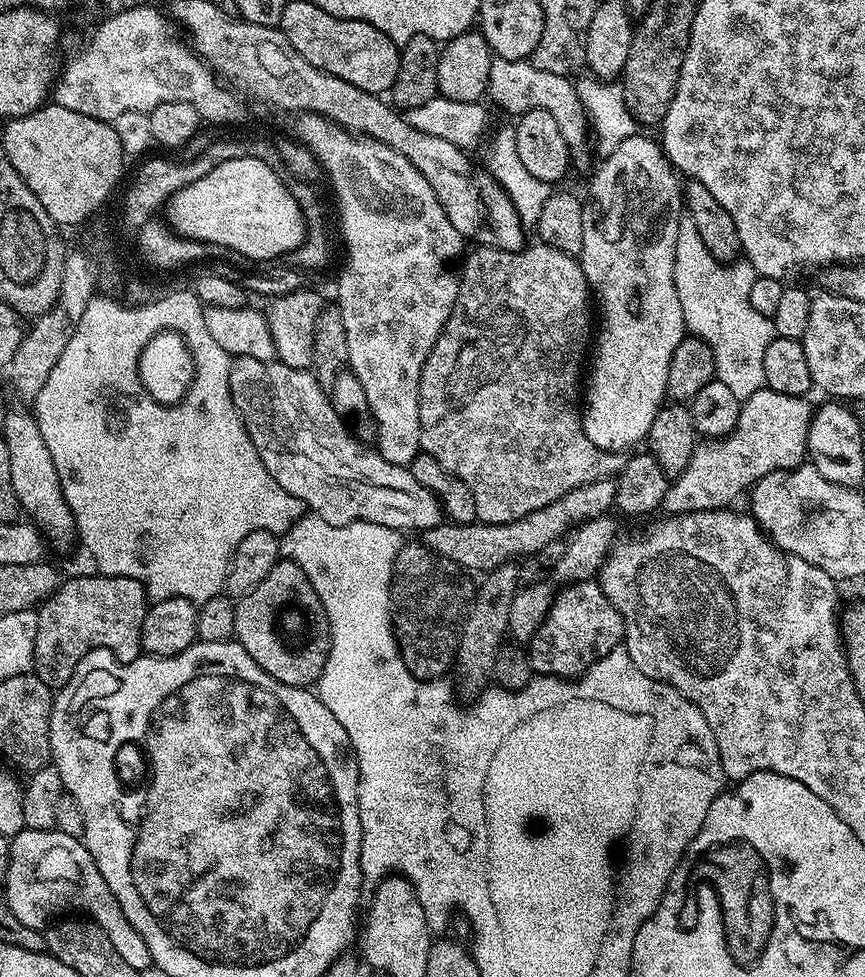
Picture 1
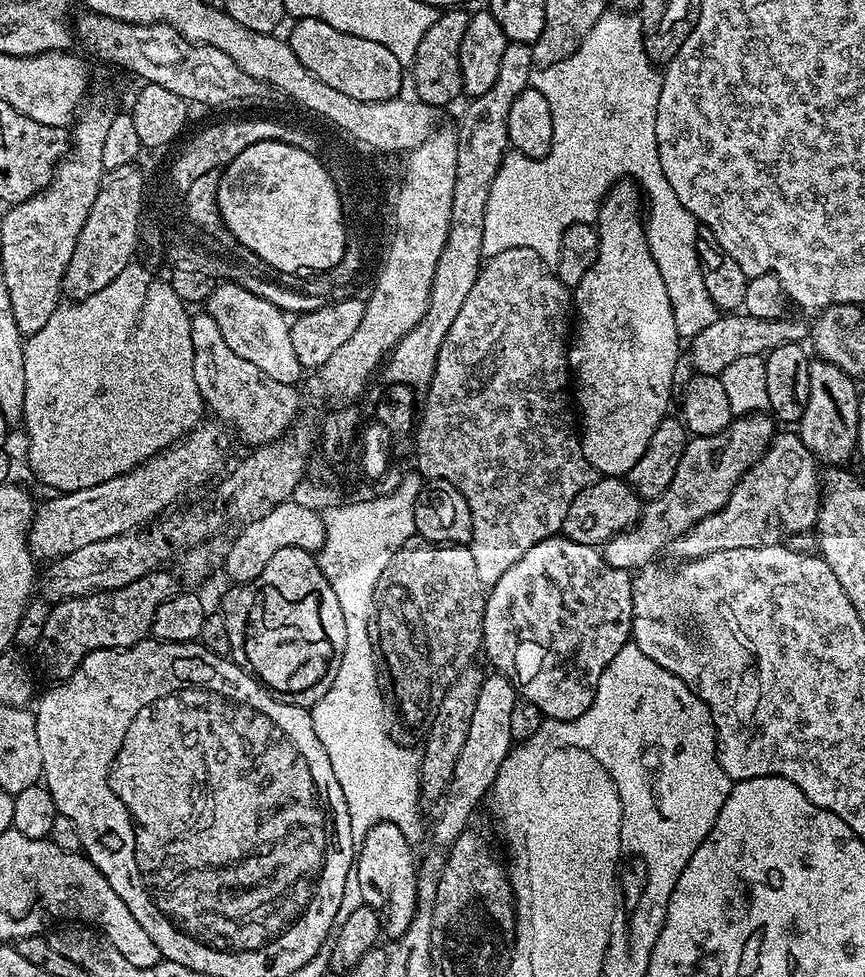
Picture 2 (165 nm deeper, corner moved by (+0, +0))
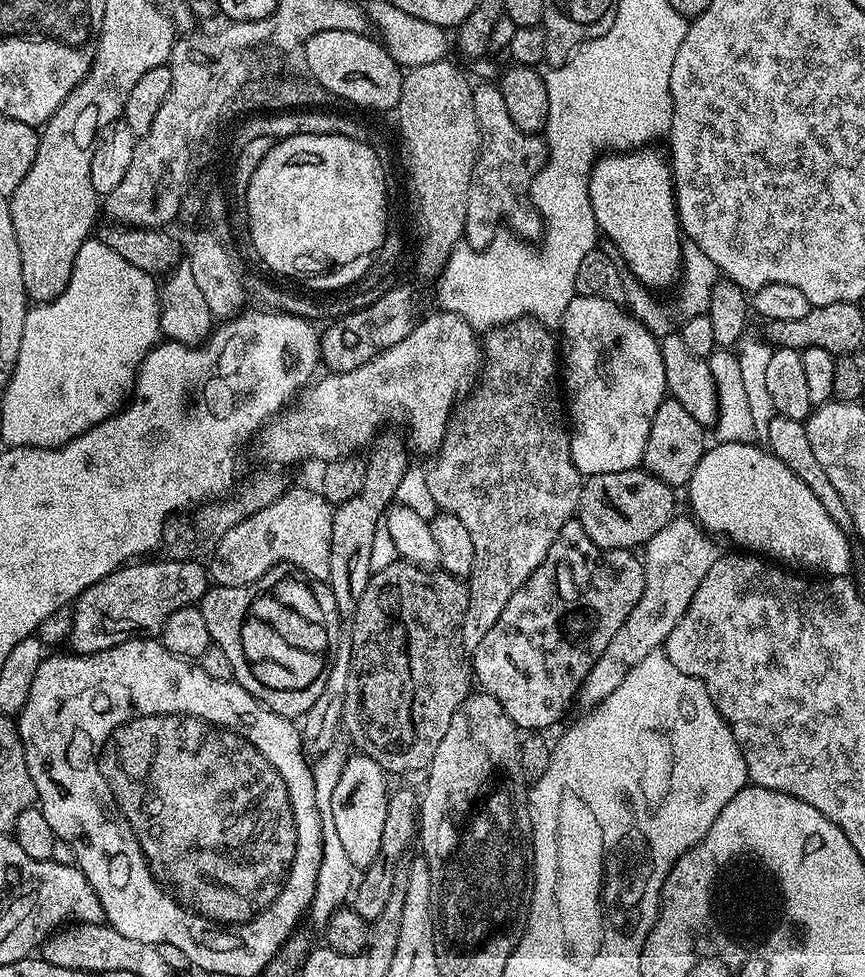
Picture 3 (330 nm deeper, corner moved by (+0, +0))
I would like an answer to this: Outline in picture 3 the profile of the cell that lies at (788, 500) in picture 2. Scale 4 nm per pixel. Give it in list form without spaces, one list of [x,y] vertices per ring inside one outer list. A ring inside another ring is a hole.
[[[674,518],[654,538],[642,548],[642,563],[644,566],[644,589],[642,598],[630,610],[626,622],[618,629],[618,634],[610,638],[610,646],[602,650],[602,658],[594,662],[594,670],[584,679],[580,688],[578,704],[584,710],[591,710],[602,703],[622,682],[626,682],[626,674],[646,658],[646,654],[663,649],[666,638],[674,626],[678,626],[680,619],[686,614],[686,610],[692,604],[694,590],[710,574],[710,566],[720,559],[721,549],[716,549],[717,541],[709,533],[705,532],[695,519],[680,520]]]

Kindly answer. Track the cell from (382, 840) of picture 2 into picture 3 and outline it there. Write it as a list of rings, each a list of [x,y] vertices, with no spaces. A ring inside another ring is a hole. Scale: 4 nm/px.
[[[352,754],[345,759],[344,769],[338,778],[333,792],[335,829],[338,830],[339,841],[353,869],[369,868],[378,858],[382,846],[382,830],[386,826],[386,806],[390,795],[390,787],[386,781],[386,773],[374,758],[363,754]]]

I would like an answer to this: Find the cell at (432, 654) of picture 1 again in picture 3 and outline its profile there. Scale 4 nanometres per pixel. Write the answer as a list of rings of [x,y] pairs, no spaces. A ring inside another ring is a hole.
[[[401,558],[393,559],[383,568],[373,571],[372,580],[366,586],[366,594],[356,607],[355,616],[351,617],[350,635],[352,637],[352,661],[350,662],[350,674],[346,686],[346,698],[344,699],[344,718],[342,721],[343,731],[348,731],[352,744],[357,753],[374,758],[378,766],[382,766],[385,773],[392,772],[416,772],[427,769],[434,758],[434,750],[438,750],[438,742],[446,735],[450,726],[450,718],[462,706],[462,702],[468,699],[474,688],[474,677],[470,667],[470,656],[462,642],[462,622],[468,609],[468,590],[463,579],[457,578],[443,570],[428,571]]]

